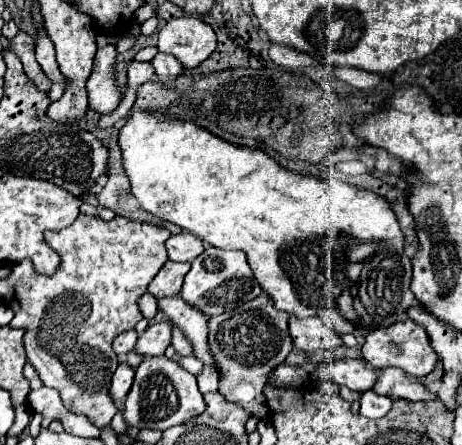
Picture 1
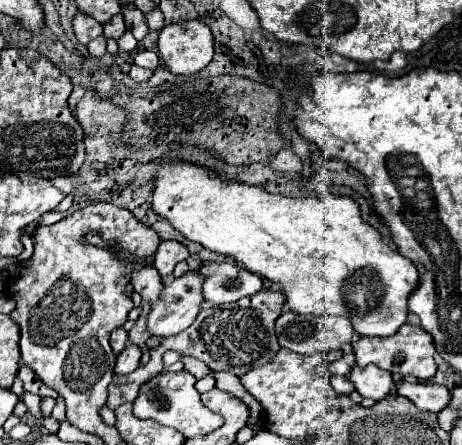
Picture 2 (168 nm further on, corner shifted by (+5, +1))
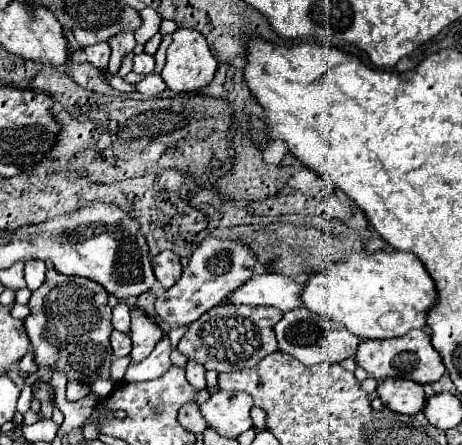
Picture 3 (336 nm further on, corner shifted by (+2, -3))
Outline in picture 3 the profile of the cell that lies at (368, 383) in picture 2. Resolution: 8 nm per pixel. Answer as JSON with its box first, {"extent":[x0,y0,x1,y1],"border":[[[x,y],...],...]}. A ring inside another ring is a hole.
{"extent":[377,380,427,416],"border":[[[383,380],[377,388],[379,398],[383,404],[397,414],[409,414],[415,416],[425,410],[427,396],[423,392],[423,384],[413,380]]]}

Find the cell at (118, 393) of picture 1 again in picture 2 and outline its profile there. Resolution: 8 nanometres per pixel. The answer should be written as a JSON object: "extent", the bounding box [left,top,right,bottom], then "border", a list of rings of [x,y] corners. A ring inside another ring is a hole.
{"extent":[114,344,142,376],"border":[[[134,344],[126,346],[126,348],[120,352],[118,360],[116,360],[116,368],[114,368],[114,372],[116,372],[118,376],[126,376],[126,374],[130,374],[132,370],[138,368],[138,364],[140,364],[140,356],[142,356],[142,352],[140,352],[138,346],[134,346]]]}

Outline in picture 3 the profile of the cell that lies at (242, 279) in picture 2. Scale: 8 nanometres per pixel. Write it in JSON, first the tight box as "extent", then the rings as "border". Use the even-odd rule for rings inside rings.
{"extent":[231,274,303,312],"border":[[[259,274],[231,294],[233,304],[273,306],[283,312],[301,306],[303,284],[281,274]]]}

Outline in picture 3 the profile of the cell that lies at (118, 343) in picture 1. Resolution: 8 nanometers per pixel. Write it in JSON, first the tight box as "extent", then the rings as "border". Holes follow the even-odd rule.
{"extent":[111,330,133,356],"border":[[[113,330],[113,334],[111,334],[111,346],[113,346],[113,356],[129,356],[131,348],[133,348],[133,342],[131,342],[129,334]]]}

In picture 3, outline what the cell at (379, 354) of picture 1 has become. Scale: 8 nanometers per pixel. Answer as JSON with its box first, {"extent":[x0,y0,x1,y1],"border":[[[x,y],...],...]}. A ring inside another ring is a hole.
{"extent":[355,332,443,384],"border":[[[409,332],[407,336],[399,338],[389,338],[389,340],[361,340],[357,354],[355,354],[357,364],[375,380],[385,380],[385,378],[409,378],[421,384],[431,384],[437,382],[443,372],[443,358],[441,354],[433,348],[429,334],[423,332]]]}

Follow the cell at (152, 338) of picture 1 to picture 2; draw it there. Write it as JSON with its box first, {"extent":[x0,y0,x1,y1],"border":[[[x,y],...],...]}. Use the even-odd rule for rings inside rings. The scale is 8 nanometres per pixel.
{"extent":[148,270,204,338],"border":[[[190,270],[182,278],[174,278],[166,284],[160,300],[152,306],[148,316],[148,334],[156,338],[168,338],[192,324],[204,302],[200,296],[202,278]]]}

